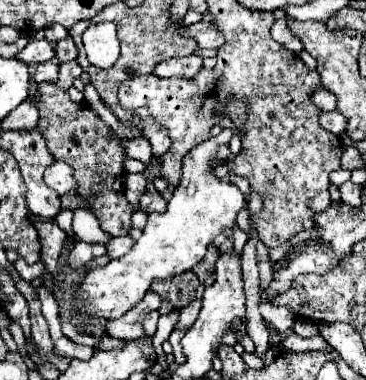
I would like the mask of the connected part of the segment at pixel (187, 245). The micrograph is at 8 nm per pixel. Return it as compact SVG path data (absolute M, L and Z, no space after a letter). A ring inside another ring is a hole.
M222 130L218 136L208 138L194 146L182 160L182 180L172 198L168 200L168 210L164 214L148 214L148 222L136 244L118 260L110 260L102 268L88 270L86 278L76 290L74 310L88 318L114 320L120 318L128 308L138 304L148 292L154 278L172 280L174 276L192 270L206 254L208 244L224 228L236 224L236 214L244 206L244 196L238 186L222 182L212 172L212 162L216 160L216 148L228 144L232 130Z

